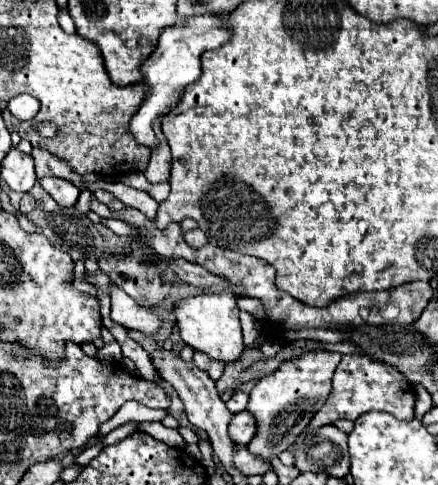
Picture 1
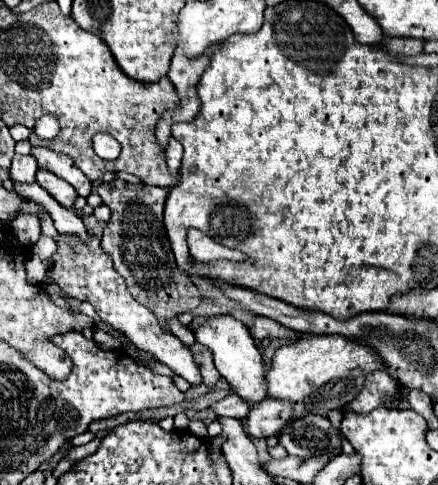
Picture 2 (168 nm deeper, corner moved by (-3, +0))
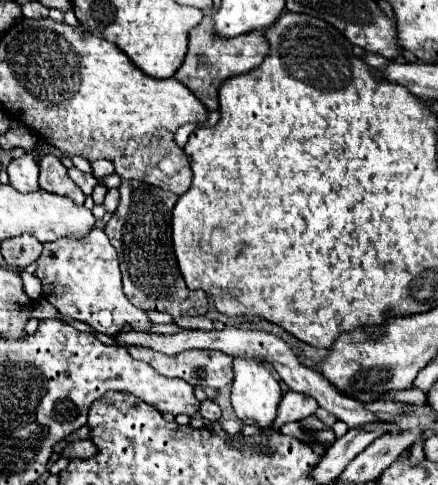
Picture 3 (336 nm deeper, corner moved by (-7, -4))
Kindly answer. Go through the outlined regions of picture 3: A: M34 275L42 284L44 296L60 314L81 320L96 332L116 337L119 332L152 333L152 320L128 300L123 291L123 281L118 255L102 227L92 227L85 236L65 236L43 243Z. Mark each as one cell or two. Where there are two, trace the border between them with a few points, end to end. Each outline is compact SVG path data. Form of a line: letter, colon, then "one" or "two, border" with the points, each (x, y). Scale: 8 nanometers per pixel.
A: one

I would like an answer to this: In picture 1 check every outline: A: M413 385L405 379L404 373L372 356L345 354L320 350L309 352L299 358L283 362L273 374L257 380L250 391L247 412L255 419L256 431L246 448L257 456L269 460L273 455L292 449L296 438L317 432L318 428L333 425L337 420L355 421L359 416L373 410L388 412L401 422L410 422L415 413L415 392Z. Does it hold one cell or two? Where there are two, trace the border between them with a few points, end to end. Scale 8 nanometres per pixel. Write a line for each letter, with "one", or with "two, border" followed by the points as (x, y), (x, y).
A: two, border (342, 356), (334, 369), (326, 400), (302, 430), (302, 434)

